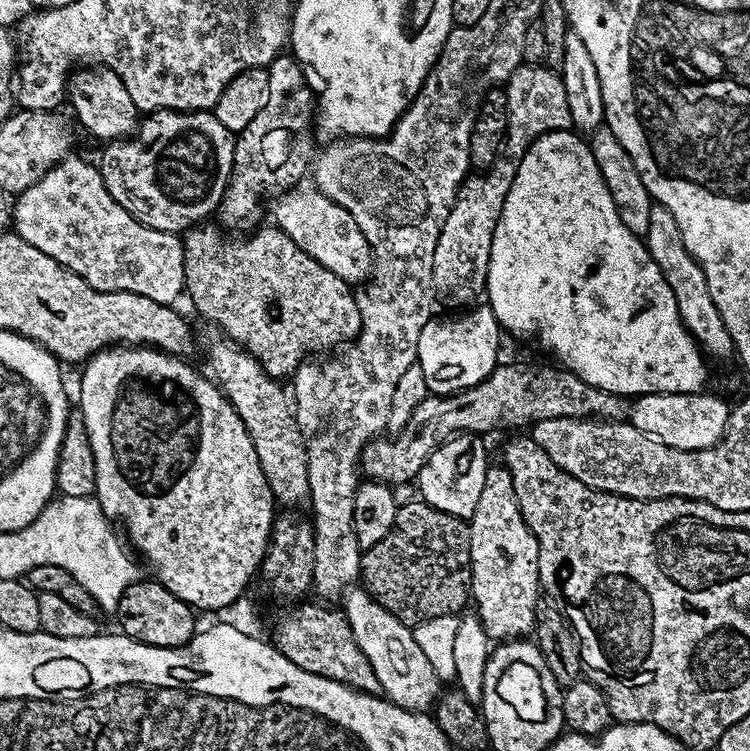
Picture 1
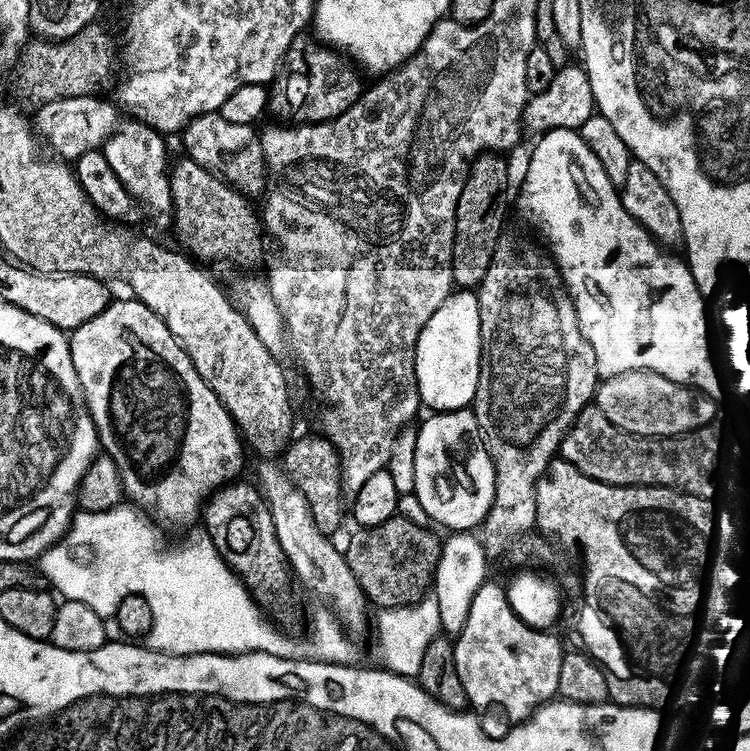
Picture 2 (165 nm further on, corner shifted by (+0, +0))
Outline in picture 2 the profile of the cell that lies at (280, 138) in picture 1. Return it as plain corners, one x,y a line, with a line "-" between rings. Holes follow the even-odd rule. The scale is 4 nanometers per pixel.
301,34
294,38
294,42
290,42
284,63
270,85
267,111
280,119
277,121
291,122
293,125
321,124
350,110
350,106
354,106
354,102
358,102
362,95
361,73
354,67
353,61
309,36

